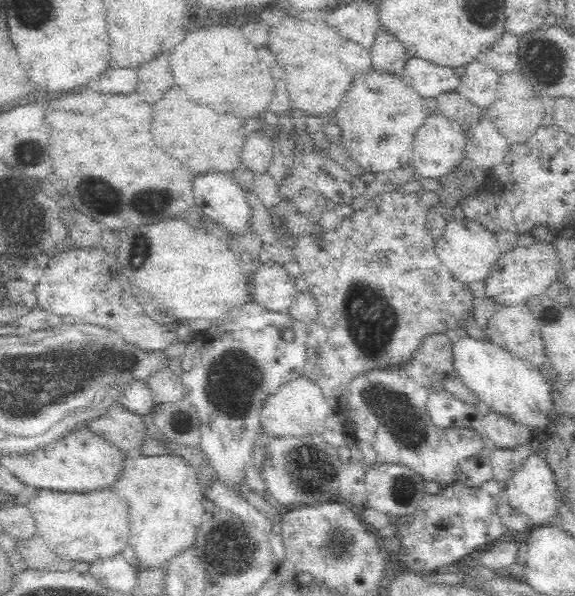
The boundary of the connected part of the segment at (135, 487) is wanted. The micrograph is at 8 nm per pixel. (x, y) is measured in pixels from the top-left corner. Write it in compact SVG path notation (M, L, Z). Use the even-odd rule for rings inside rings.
M139 456L139 458L127 460L125 470L115 482L115 494L129 504L129 524L131 524L129 544L133 546L137 560L145 568L151 570L161 569L161 566L166 568L185 548L195 545L195 536L199 532L199 526L203 526L201 520L205 518L205 512L207 512L202 505L205 498L205 492L201 487L202 478L197 477L195 469L179 456Z

